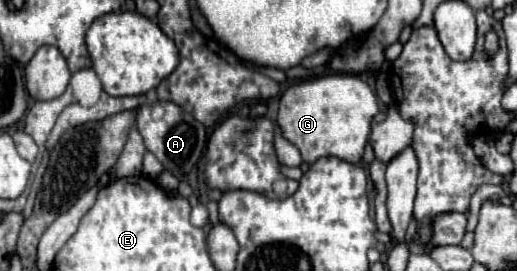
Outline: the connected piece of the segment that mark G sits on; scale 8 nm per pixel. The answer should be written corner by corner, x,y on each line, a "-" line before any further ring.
323,74
291,84
281,100
277,124
283,136
295,144
307,164
323,156
337,156
351,164
361,162
365,142
371,134
371,120
377,114
377,96
357,74

